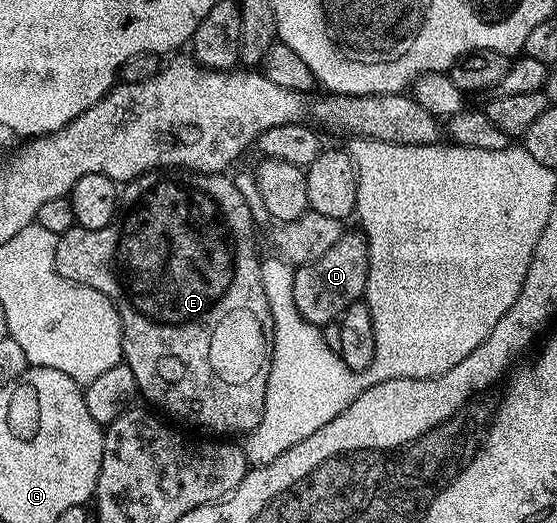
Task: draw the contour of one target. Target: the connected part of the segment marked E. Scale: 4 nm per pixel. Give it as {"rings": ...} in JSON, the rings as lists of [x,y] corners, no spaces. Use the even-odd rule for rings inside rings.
{"rings":[[[148,174],[130,181],[122,189],[121,207],[109,226],[101,230],[85,230],[76,226],[60,234],[55,247],[55,264],[61,270],[67,270],[67,267],[75,268],[80,264],[83,267],[78,276],[81,283],[97,289],[115,302],[119,320],[123,324],[123,360],[129,370],[133,370],[135,387],[140,397],[144,396],[149,403],[156,404],[151,405],[156,409],[164,408],[172,421],[184,420],[187,424],[196,424],[203,431],[200,433],[210,434],[215,438],[239,438],[253,431],[261,422],[261,414],[265,410],[267,379],[271,369],[271,351],[274,348],[274,322],[270,316],[269,302],[266,301],[265,292],[262,290],[261,262],[259,258],[255,258],[255,248],[251,242],[253,217],[243,197],[244,189],[238,188],[233,181],[226,180],[226,175],[199,174],[194,177],[197,187],[215,188],[212,192],[202,192],[199,188],[190,188],[189,185],[178,184],[175,180],[158,180],[159,178],[158,175]]]}

